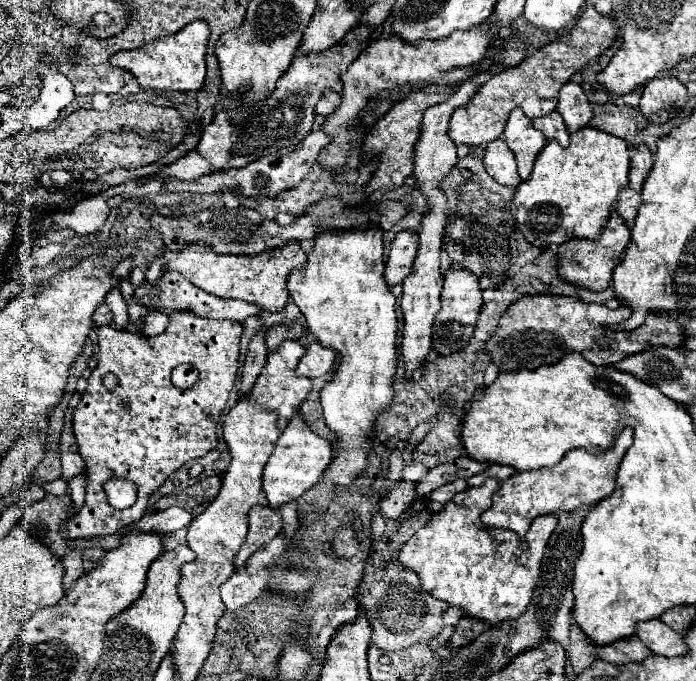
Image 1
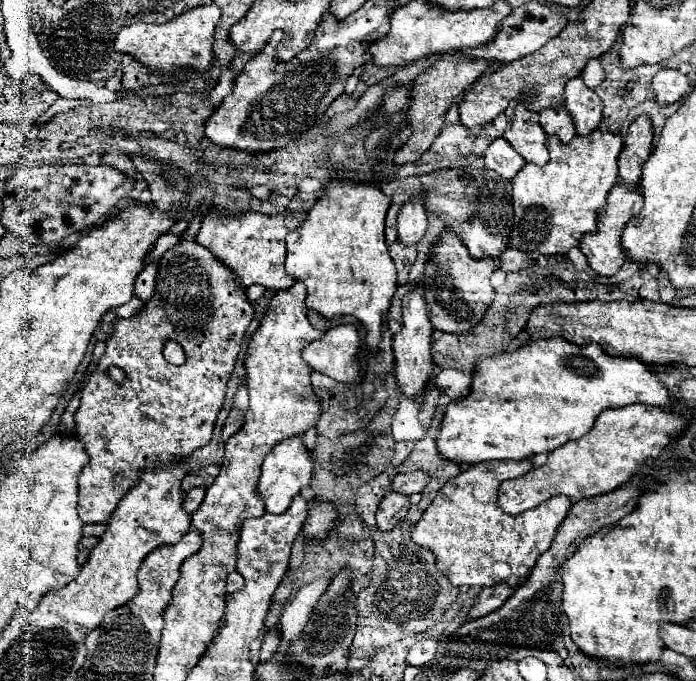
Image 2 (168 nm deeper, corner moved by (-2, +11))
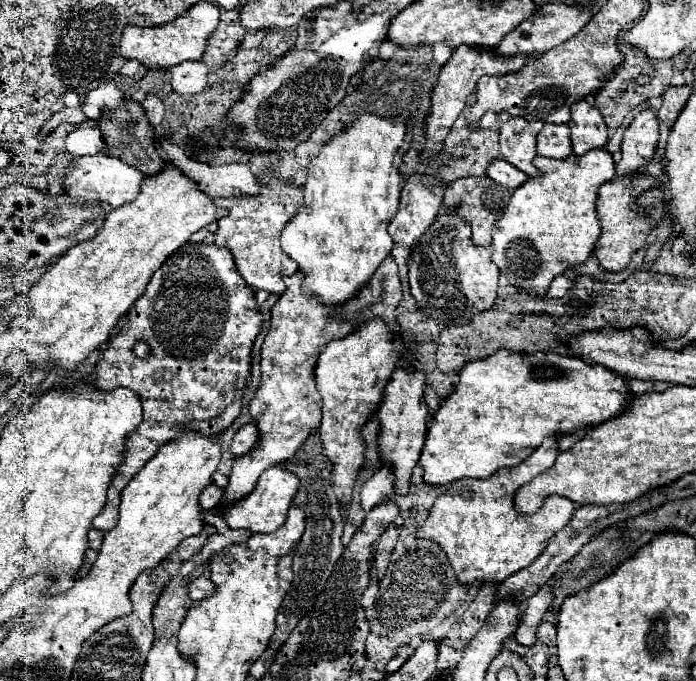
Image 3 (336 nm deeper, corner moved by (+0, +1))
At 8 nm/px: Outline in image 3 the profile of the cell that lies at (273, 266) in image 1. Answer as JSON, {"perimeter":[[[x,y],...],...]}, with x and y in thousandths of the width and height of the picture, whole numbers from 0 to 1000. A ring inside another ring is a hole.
{"perimeter":[[[378,250],[369,258],[369,267],[375,279],[366,288],[312,291],[312,302],[323,302],[329,314],[312,323],[315,338],[309,344],[309,358],[323,361],[335,370],[338,391],[358,420],[369,426],[384,426],[389,432],[407,432],[409,417],[404,408],[424,402],[427,388],[404,367],[401,347],[415,320],[421,320],[435,302],[435,282],[418,264],[398,261],[392,250]]]}

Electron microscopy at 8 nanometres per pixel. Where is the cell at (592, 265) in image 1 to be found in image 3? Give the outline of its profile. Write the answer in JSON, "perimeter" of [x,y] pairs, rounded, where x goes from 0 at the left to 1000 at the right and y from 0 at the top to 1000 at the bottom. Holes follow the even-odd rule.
{"perimeter":[[[912,256],[909,261],[881,261],[861,276],[858,311],[861,311],[861,323],[864,323],[864,347],[855,355],[852,370],[869,396],[875,396],[875,399],[895,396],[907,385],[907,373],[927,358],[930,344],[953,323],[955,300],[941,302],[932,317],[924,314],[921,305],[915,302],[915,288],[935,276],[944,276],[944,273],[950,273],[947,261]]]}

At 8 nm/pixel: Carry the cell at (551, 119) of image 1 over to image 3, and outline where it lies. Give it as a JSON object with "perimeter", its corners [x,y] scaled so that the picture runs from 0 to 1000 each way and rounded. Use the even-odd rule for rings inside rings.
{"perimeter":[[[783,182],[772,200],[772,226],[783,232],[812,235],[820,229],[820,209],[818,209],[818,185],[815,182]]]}

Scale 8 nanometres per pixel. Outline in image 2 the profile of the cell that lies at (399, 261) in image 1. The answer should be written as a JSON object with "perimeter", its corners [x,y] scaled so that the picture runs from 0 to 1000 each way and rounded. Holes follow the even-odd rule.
{"perimeter":[[[602,291],[582,297],[570,320],[573,355],[579,361],[596,361],[611,344],[611,329],[614,329],[614,311],[608,297],[602,297]]]}

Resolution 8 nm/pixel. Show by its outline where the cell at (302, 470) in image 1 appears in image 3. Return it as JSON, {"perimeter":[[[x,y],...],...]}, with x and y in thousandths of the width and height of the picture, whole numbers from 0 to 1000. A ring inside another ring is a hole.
{"perimeter":[[[395,681],[392,687],[384,687],[372,699],[372,708],[366,711],[364,722],[358,722],[341,737],[323,740],[318,746],[318,755],[323,758],[329,775],[349,775],[358,781],[395,781],[409,767],[412,746],[418,743],[427,717],[430,717],[430,702],[424,702],[424,696],[409,690],[404,681]]]}

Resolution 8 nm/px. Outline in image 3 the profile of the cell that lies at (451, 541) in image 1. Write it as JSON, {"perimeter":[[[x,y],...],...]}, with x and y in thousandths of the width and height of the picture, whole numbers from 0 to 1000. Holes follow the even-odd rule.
{"perimeter":[[[803,637],[783,643],[783,649],[743,687],[720,687],[694,705],[662,702],[651,708],[648,714],[659,714],[659,722],[634,725],[622,740],[599,787],[625,793],[642,811],[662,858],[680,858],[682,852],[723,855],[728,846],[763,831],[786,805],[786,796],[820,764],[829,743],[818,731],[800,725],[786,728],[780,743],[763,758],[743,752],[737,743],[743,717],[795,684],[803,664],[800,643]]]}

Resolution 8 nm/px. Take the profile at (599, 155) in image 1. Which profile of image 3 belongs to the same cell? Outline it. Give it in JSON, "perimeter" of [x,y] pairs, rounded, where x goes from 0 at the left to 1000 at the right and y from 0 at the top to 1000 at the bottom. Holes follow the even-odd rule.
{"perimeter":[[[855,217],[829,232],[795,235],[769,229],[766,241],[780,253],[746,273],[708,335],[705,382],[728,405],[734,420],[751,420],[780,435],[792,411],[818,391],[846,379],[864,344],[855,294],[864,270],[884,258],[884,241],[869,217]]]}

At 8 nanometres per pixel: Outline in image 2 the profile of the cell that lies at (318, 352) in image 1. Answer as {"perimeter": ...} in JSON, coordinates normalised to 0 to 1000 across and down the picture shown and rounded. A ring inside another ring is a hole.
{"perimeter":[[[504,476],[470,485],[458,499],[450,499],[435,514],[435,529],[455,546],[464,546],[487,561],[510,561],[519,540],[510,532],[516,490]]]}

